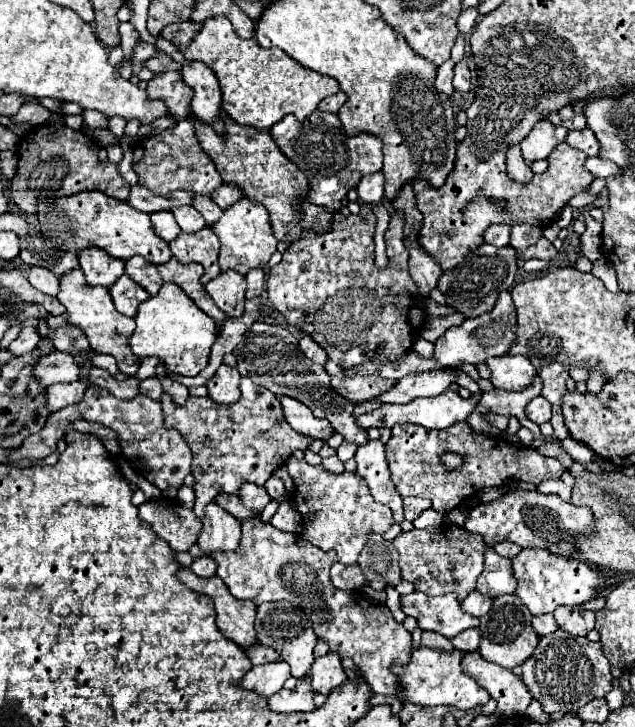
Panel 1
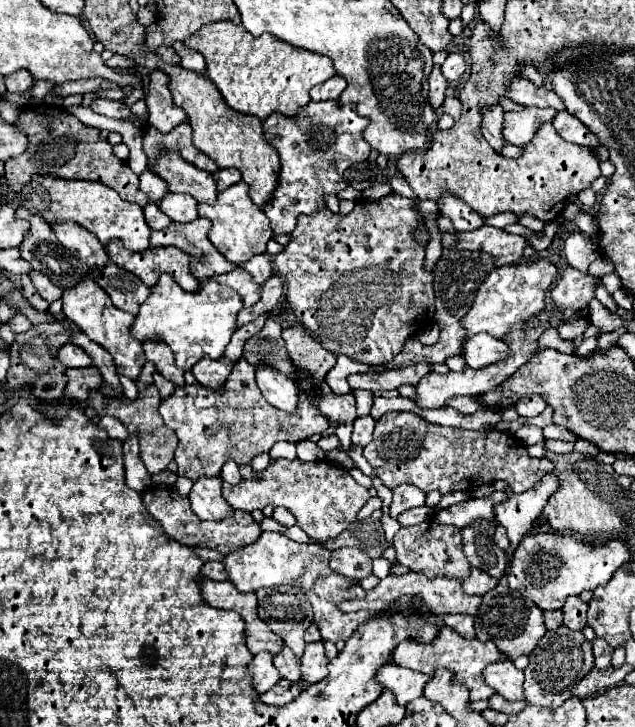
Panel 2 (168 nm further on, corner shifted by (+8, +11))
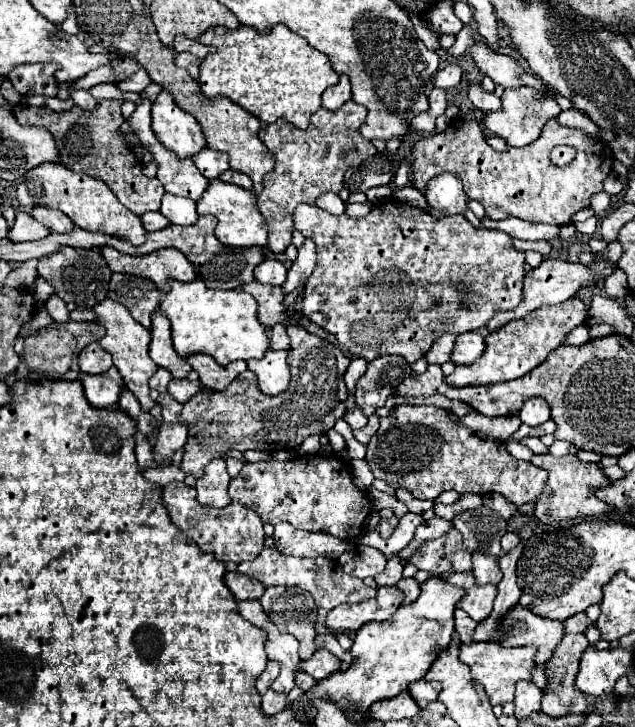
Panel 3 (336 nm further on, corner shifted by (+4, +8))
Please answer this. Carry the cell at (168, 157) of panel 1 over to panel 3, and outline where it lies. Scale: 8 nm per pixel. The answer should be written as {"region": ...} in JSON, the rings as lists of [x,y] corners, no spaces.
{"region":[[[202,149],[202,153],[194,155],[194,165],[200,169],[200,173],[208,179],[216,179],[220,173],[230,169],[228,163],[228,155],[226,153],[218,153],[212,149]]]}

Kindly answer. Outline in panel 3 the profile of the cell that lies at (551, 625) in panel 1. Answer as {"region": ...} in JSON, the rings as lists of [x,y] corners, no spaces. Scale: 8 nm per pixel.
{"region":[[[578,613],[570,619],[566,619],[564,625],[566,625],[566,633],[586,633],[586,629],[594,625],[594,621],[590,621],[586,617],[586,613]]]}

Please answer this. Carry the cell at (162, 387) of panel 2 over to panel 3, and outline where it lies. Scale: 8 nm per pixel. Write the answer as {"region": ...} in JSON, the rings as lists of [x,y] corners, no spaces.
{"region":[[[174,379],[168,387],[168,393],[178,399],[178,403],[186,403],[196,393],[206,391],[206,387],[200,381],[188,381],[188,379]]]}

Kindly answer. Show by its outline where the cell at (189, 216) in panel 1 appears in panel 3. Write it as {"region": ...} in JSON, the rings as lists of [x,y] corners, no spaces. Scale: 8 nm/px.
{"region":[[[166,193],[162,197],[162,207],[160,213],[174,225],[190,225],[198,219],[196,213],[196,203],[192,199],[186,197],[174,197],[170,193]]]}

